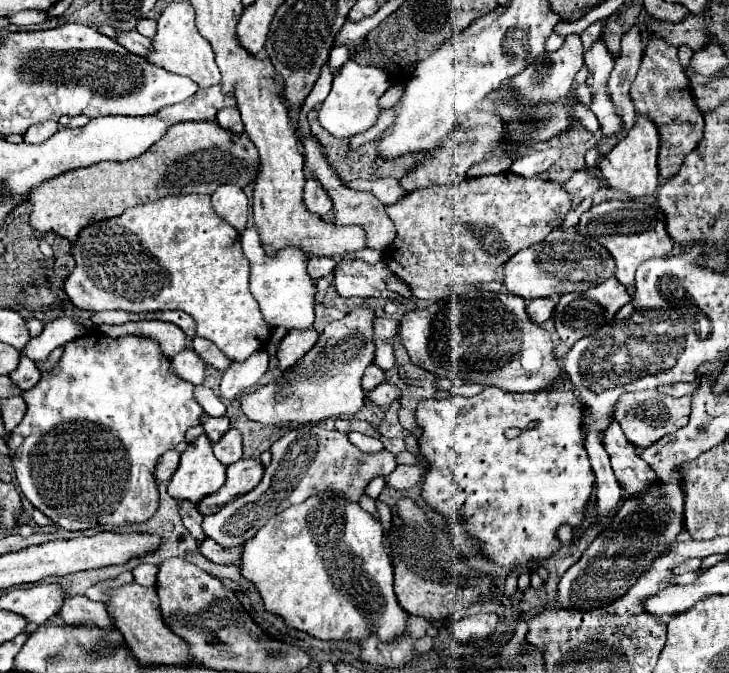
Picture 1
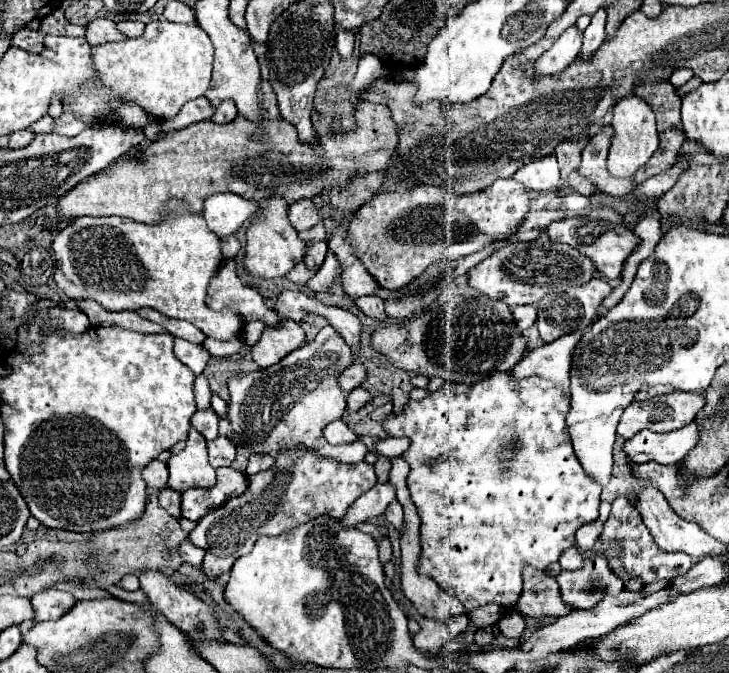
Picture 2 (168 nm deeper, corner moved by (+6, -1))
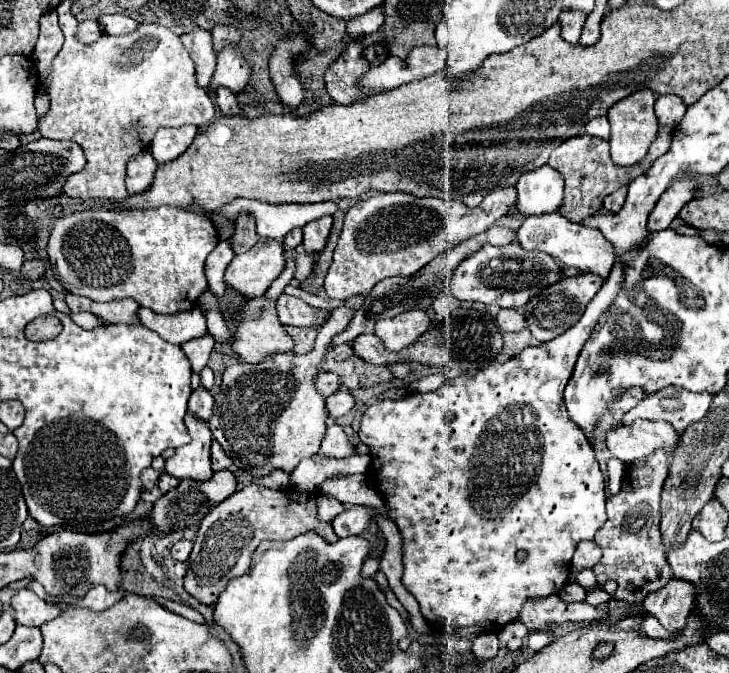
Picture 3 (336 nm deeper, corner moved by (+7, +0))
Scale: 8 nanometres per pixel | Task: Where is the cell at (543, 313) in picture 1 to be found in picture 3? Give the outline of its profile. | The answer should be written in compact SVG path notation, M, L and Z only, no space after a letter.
M499 309L495 321L501 327L501 331L509 331L509 333L521 331L527 325L525 317L521 313L517 313L515 309Z

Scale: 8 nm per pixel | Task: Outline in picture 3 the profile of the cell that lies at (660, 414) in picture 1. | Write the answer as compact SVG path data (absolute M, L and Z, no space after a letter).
M665 387L645 397L635 409L625 413L623 423L633 423L635 419L665 421L673 425L677 433L683 433L691 423L705 417L711 399L711 393L691 393L681 387Z

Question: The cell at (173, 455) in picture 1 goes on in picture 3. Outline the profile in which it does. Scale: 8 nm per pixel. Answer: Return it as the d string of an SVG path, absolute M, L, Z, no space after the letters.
M147 467L143 473L141 473L141 483L143 483L143 489L153 489L153 485L157 483L161 471L155 471L153 467Z

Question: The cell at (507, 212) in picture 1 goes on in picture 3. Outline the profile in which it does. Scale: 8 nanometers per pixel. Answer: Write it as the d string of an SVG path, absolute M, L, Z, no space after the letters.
M515 187L491 191L475 209L459 201L419 199L409 193L375 193L347 211L343 233L325 277L325 291L331 299L349 299L353 295L369 295L381 279L415 275L437 255L487 231L509 213L515 199Z

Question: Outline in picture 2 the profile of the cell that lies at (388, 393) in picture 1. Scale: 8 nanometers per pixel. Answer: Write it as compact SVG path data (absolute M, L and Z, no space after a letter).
M360 386L360 388L354 388L348 394L348 408L350 408L350 412L356 412L356 410L360 410L364 404L368 404L372 400L374 400L374 396L370 392L366 392L366 388Z

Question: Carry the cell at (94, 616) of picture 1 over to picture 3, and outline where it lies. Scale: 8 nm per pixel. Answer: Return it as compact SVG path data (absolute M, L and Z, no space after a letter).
M21 589L11 599L13 619L17 625L29 625L29 627L41 627L43 623L55 619L59 615L59 607L47 605L43 599L39 599L35 593Z

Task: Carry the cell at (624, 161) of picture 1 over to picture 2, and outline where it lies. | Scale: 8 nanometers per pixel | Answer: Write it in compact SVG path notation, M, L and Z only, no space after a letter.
M626 96L614 106L612 126L614 126L614 140L608 152L608 172L616 178L634 178L634 174L650 160L650 156L658 150L660 144L654 112L642 98Z

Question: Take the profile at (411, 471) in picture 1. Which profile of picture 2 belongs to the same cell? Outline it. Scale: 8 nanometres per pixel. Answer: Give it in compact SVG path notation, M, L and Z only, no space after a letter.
M378 482L370 492L364 492L352 506L350 512L342 518L342 524L356 526L362 520L372 520L376 516L382 516L388 504L396 498L396 488L392 482Z

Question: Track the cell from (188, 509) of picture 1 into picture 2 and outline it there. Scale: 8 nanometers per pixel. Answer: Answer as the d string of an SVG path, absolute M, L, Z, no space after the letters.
M164 488L164 490L160 490L160 504L162 504L162 508L170 514L170 516L174 516L176 520L180 520L182 518L182 514L180 514L180 492L176 492L176 490L170 490L170 488Z

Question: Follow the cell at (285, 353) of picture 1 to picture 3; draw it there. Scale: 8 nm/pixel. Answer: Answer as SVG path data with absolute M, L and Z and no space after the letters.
M289 255L285 269L281 271L281 275L271 283L271 287L265 291L263 297L259 299L249 299L241 311L237 313L237 319L233 319L235 325L235 333L231 337L231 349L243 357L249 363L257 363L261 359L265 359L265 355L277 355L277 353L287 353L293 349L293 339L285 333L283 325L277 319L277 311L275 311L275 301L277 297L283 293L285 285L289 285L289 281L295 277L295 257Z

